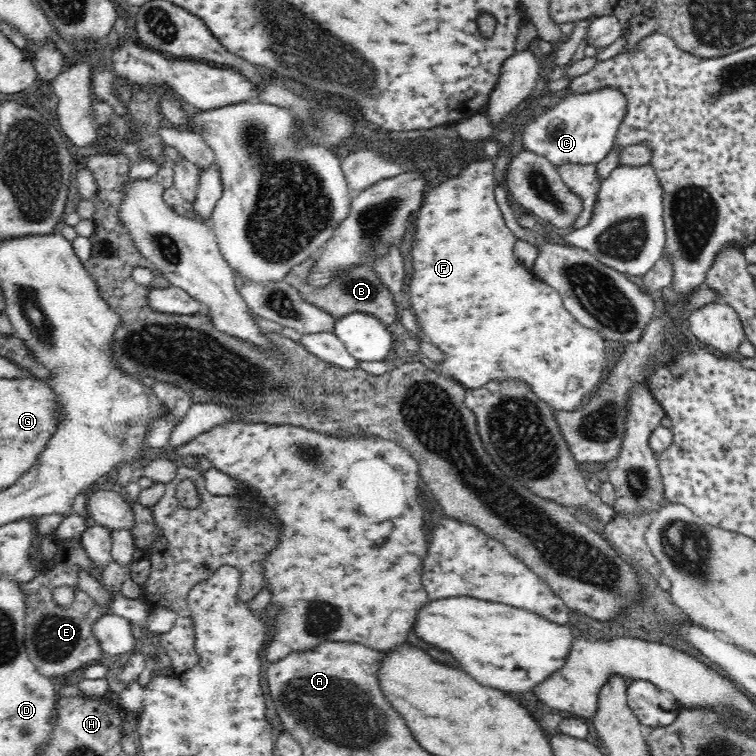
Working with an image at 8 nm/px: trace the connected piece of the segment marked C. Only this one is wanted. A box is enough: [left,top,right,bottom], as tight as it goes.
[521,89,626,166]

